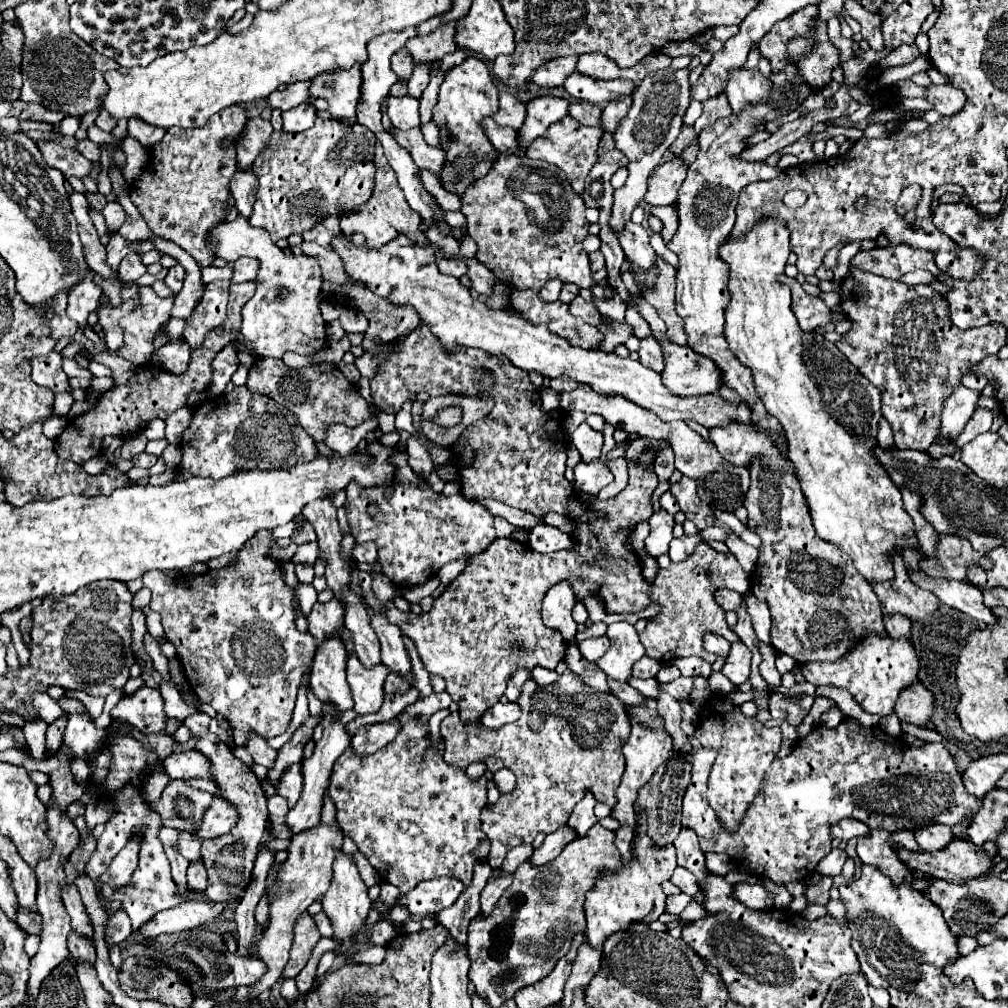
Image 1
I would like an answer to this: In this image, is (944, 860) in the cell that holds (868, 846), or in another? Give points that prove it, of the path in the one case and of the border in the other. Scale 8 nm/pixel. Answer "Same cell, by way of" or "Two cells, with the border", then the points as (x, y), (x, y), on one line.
Two cells, with the border (907, 848), (902, 847), (902, 845), (893, 845), (893, 849), (896, 850), (899, 859), (916, 874)

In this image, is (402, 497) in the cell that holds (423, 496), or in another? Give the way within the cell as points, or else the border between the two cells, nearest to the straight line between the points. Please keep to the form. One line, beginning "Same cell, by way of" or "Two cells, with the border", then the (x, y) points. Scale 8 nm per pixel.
Same cell, by way of (412, 499)

